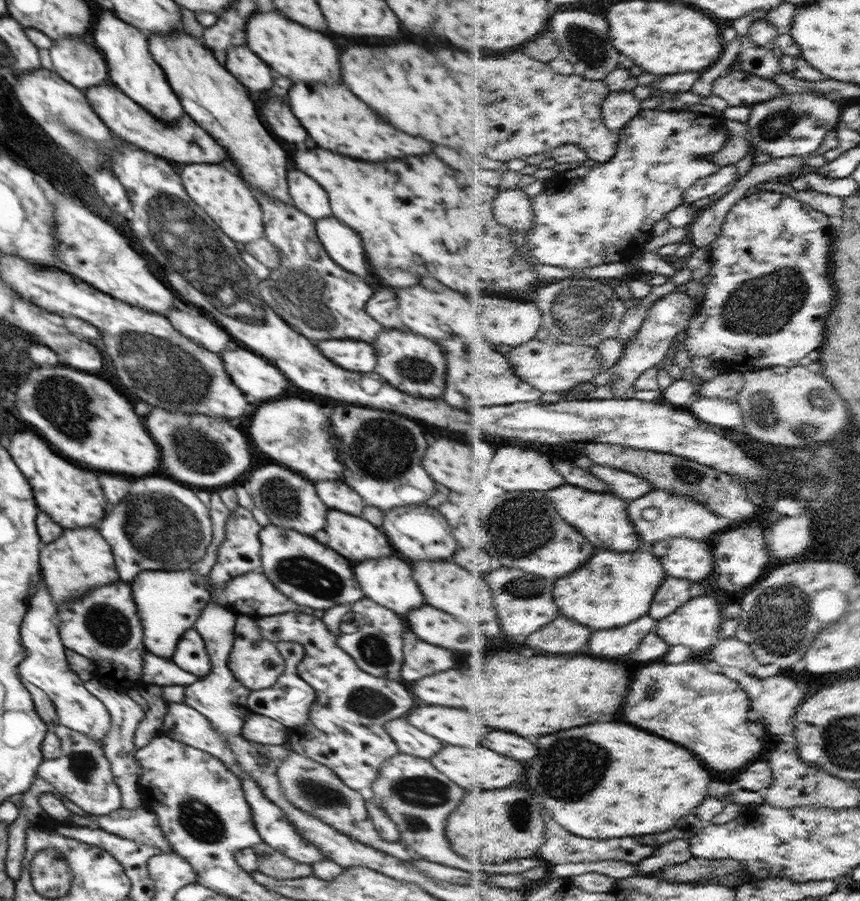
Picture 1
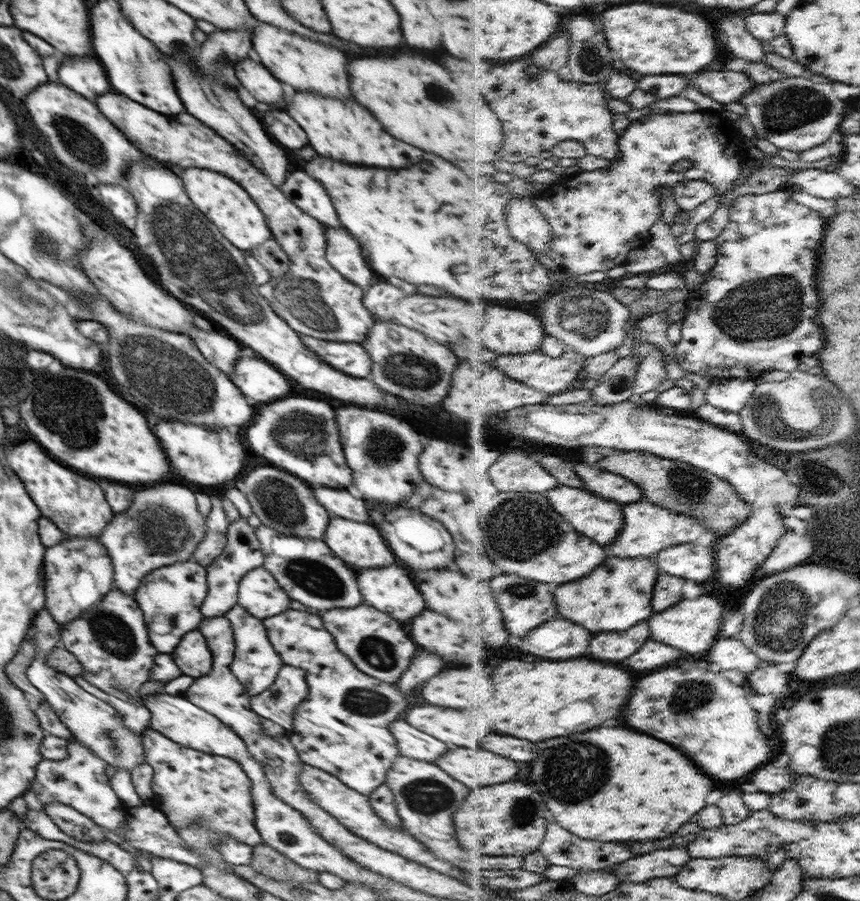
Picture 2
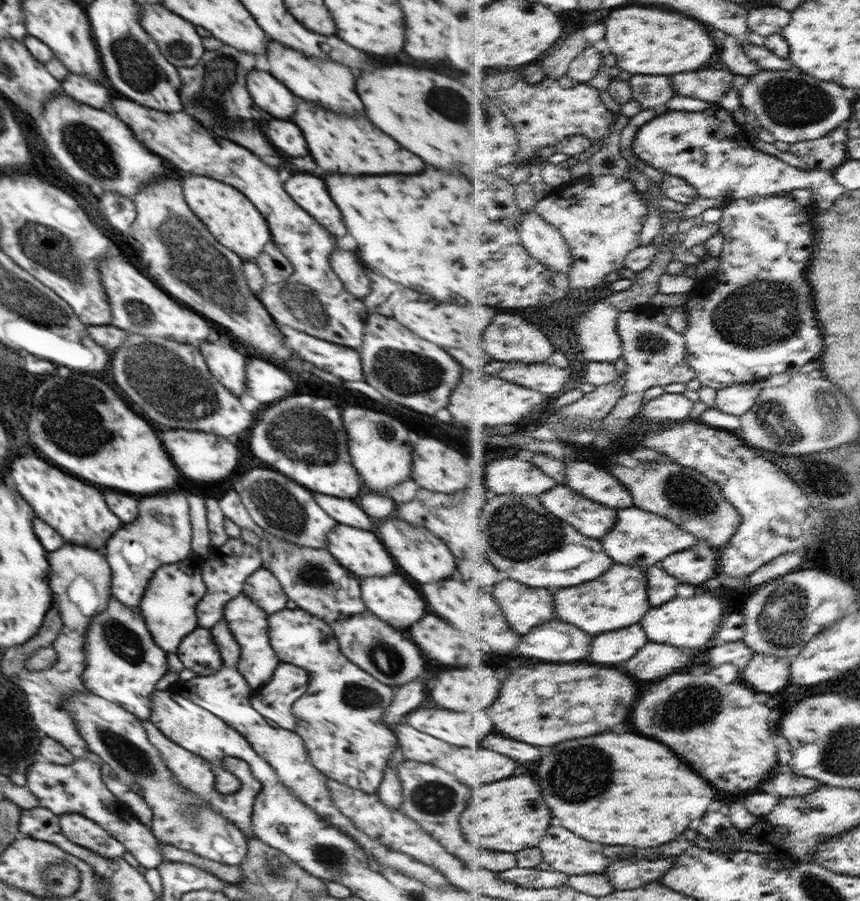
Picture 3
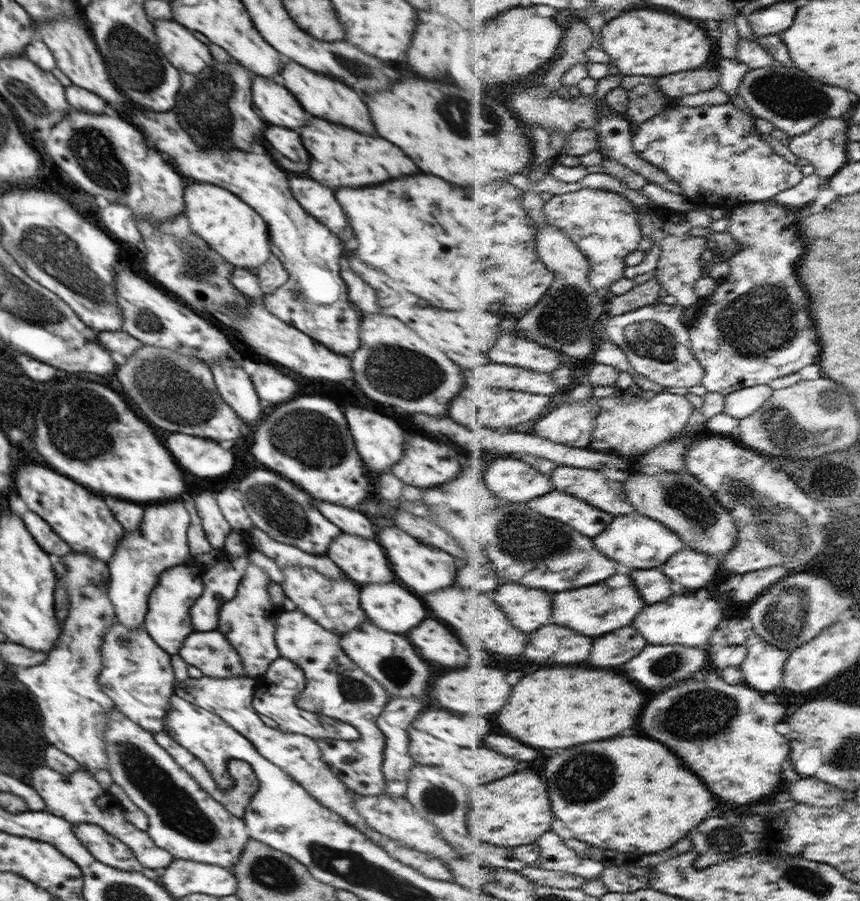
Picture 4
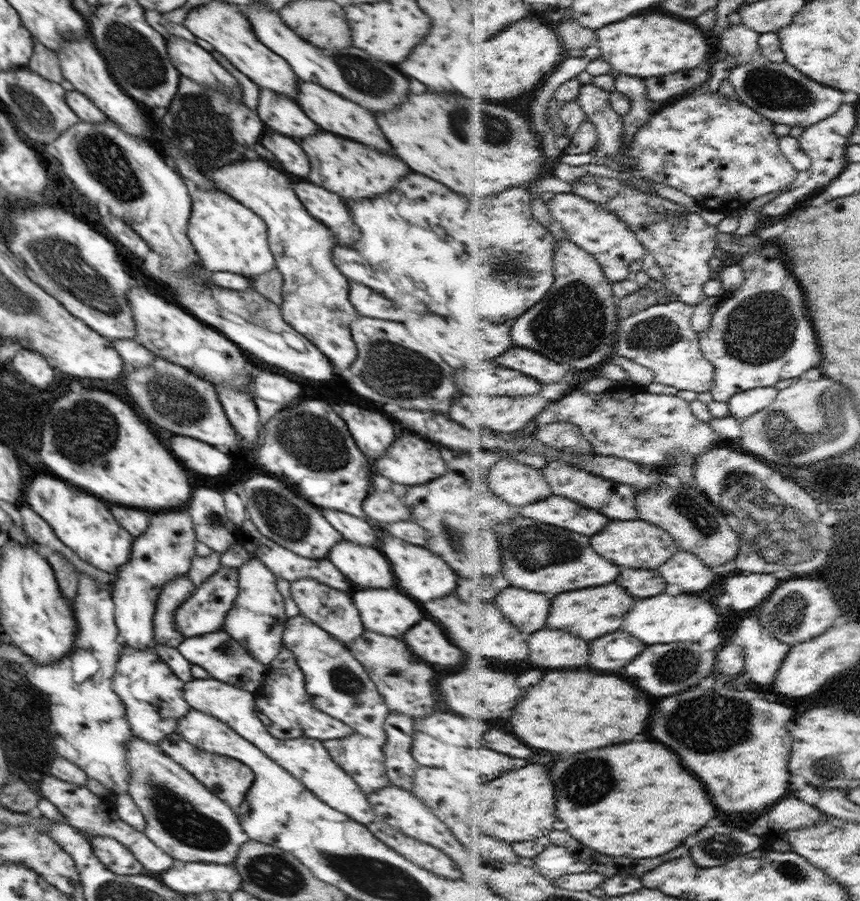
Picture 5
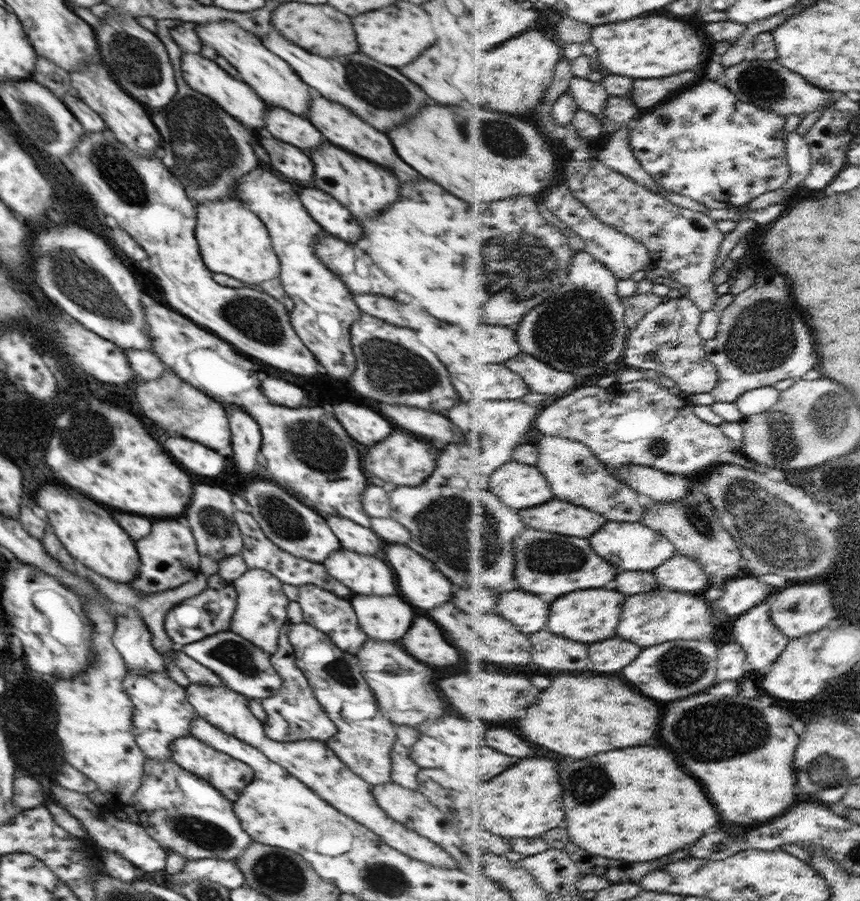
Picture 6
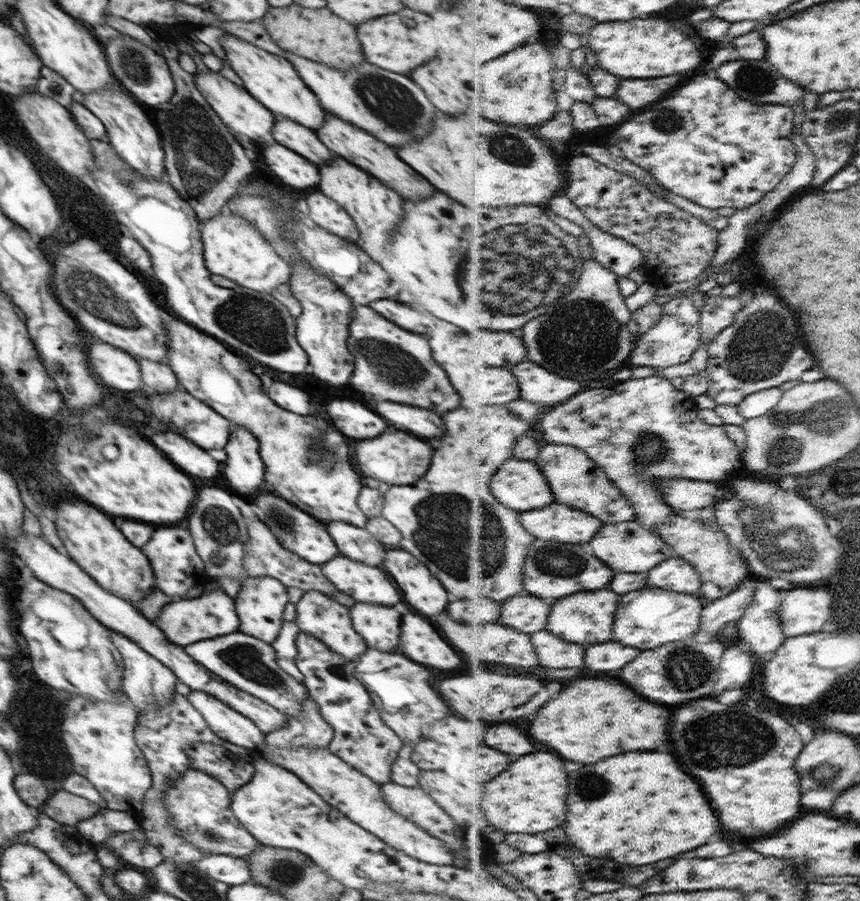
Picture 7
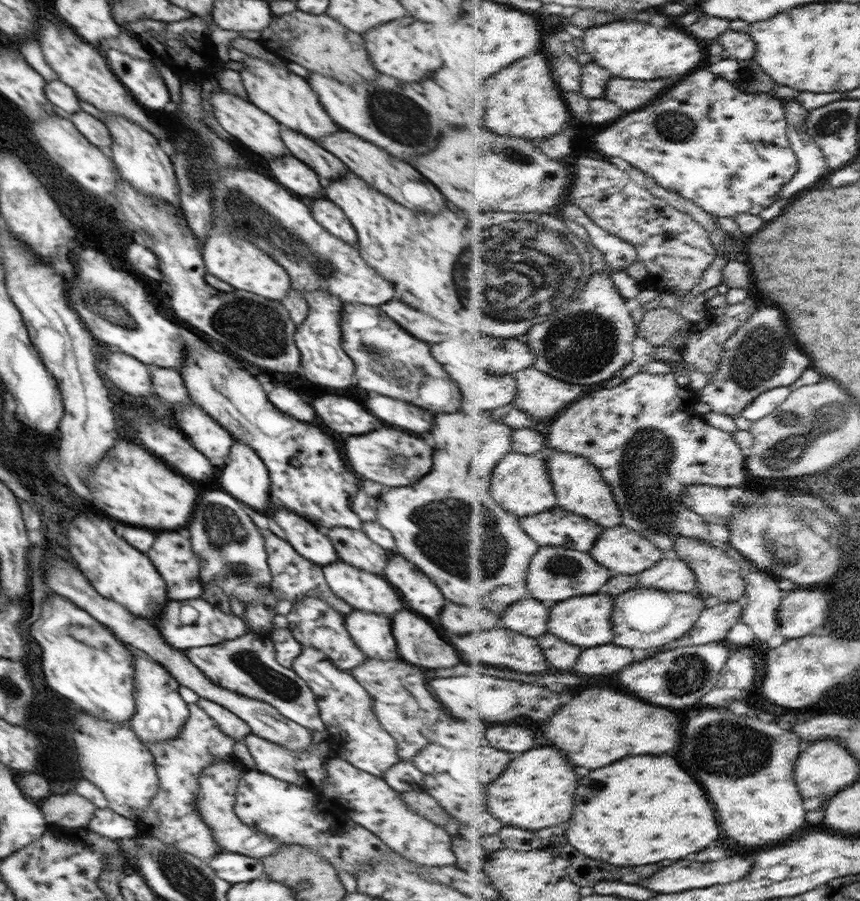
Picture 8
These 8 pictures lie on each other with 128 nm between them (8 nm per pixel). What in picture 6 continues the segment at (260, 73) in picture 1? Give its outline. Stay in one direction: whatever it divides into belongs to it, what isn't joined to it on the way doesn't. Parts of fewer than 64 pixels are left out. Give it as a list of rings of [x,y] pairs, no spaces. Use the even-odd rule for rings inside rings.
[[[266,104],[265,112],[264,128],[268,128],[268,135],[302,150],[314,150],[322,144],[324,136],[306,118],[271,104]]]

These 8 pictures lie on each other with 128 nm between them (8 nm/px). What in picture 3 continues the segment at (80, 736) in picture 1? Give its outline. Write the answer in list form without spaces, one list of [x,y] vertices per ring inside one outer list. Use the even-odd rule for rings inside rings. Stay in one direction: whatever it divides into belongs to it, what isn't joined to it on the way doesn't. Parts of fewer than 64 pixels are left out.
[[[75,757],[72,764],[61,765],[42,761],[42,776],[38,776],[38,766],[28,768],[26,787],[34,794],[38,807],[51,810],[55,815],[78,813],[109,832],[121,842],[139,864],[148,868],[156,868],[164,862],[163,854],[158,848],[159,842],[150,827],[143,825],[132,815],[125,804],[118,801],[104,782],[105,766],[88,757]]]

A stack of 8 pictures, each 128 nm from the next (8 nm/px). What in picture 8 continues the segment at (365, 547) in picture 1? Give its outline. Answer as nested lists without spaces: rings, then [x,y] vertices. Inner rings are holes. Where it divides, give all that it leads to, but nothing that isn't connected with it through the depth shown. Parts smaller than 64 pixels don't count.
[[[328,564],[323,575],[332,592],[358,610],[394,614],[400,612],[404,606],[394,588],[384,578],[354,568],[350,564]]]

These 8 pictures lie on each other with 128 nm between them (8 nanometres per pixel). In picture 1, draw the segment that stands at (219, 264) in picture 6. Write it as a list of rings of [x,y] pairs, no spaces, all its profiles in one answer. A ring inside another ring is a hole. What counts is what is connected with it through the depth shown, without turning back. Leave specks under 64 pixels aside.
[[[188,164],[182,168],[184,190],[198,206],[202,206],[220,230],[240,246],[265,236],[263,212],[253,192],[238,174],[228,172],[218,164]]]

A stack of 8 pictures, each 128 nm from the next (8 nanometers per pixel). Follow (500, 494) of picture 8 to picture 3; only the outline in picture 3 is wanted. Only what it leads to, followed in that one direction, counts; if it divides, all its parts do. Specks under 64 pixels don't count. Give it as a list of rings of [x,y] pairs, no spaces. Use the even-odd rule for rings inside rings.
[[[495,454],[489,466],[488,493],[506,494],[544,494],[558,486],[558,480],[552,478],[528,460],[519,460],[504,456],[502,460]]]

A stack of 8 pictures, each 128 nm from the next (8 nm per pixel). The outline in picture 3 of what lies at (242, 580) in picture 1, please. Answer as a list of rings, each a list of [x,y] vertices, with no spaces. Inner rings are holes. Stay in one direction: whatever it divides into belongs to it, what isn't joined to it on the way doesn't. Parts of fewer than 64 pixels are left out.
[[[262,567],[245,580],[243,593],[269,614],[284,610],[289,600],[279,580]]]

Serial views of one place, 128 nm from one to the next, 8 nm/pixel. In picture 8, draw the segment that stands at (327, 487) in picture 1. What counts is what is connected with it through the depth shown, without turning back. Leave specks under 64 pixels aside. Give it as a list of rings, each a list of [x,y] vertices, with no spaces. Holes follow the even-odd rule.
[[[332,528],[326,536],[332,540],[340,560],[362,570],[382,574],[388,562],[388,551],[368,538],[364,532],[350,528]]]

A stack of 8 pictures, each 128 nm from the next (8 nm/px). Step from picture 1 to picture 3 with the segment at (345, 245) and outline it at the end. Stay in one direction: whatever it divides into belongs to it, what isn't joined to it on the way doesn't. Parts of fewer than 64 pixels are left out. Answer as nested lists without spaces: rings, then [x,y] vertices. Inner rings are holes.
[[[334,249],[329,261],[332,270],[338,275],[348,292],[355,294],[358,298],[364,298],[370,292],[371,280],[362,272],[356,252],[350,250]]]

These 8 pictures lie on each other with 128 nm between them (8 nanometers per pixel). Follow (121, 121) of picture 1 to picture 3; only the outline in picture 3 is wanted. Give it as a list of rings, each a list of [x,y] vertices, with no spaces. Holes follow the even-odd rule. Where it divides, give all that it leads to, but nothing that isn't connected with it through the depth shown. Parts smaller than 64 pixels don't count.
[[[112,100],[104,108],[125,122],[146,148],[154,154],[170,160],[188,174],[209,176],[237,188],[265,216],[272,235],[272,242],[292,263],[293,273],[284,281],[267,284],[257,295],[277,324],[318,337],[343,347],[361,346],[366,320],[366,306],[358,297],[346,290],[343,282],[332,270],[329,258],[337,248],[336,239],[326,227],[310,216],[292,200],[280,182],[280,174],[264,164],[250,150],[224,140],[212,138],[212,132],[194,122],[184,111],[162,112],[134,104],[132,100]]]

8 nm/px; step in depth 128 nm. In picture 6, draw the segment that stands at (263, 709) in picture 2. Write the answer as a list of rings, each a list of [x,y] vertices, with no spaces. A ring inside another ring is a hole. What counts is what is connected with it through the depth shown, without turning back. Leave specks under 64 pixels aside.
[[[287,621],[285,626],[283,626],[276,652],[273,652],[270,657],[274,670],[278,672],[282,679],[279,694],[270,695],[265,699],[257,699],[267,714],[266,724],[263,724],[265,733],[272,740],[278,742],[292,742],[302,739],[314,739],[325,742],[332,738],[338,732],[338,729],[335,727],[334,722],[330,720],[330,717],[324,713],[322,706],[314,696],[307,678],[302,670],[296,666],[293,646],[288,640],[290,625],[291,623]]]

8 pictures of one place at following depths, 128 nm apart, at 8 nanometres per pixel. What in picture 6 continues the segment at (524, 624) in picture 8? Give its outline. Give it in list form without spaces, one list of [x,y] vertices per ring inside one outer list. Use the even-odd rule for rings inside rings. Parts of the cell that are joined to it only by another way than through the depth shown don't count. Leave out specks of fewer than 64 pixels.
[[[510,589],[502,593],[496,612],[518,624],[522,632],[534,634],[548,626],[552,604],[536,593]]]

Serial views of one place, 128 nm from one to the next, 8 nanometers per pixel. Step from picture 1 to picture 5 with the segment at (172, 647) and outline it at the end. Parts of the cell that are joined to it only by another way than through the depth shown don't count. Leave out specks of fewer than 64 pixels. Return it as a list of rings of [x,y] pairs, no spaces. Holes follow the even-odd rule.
[[[191,573],[178,575],[162,587],[153,616],[155,643],[177,647],[185,639],[177,629],[175,614],[177,614],[178,607],[198,589],[195,587],[191,575]]]

